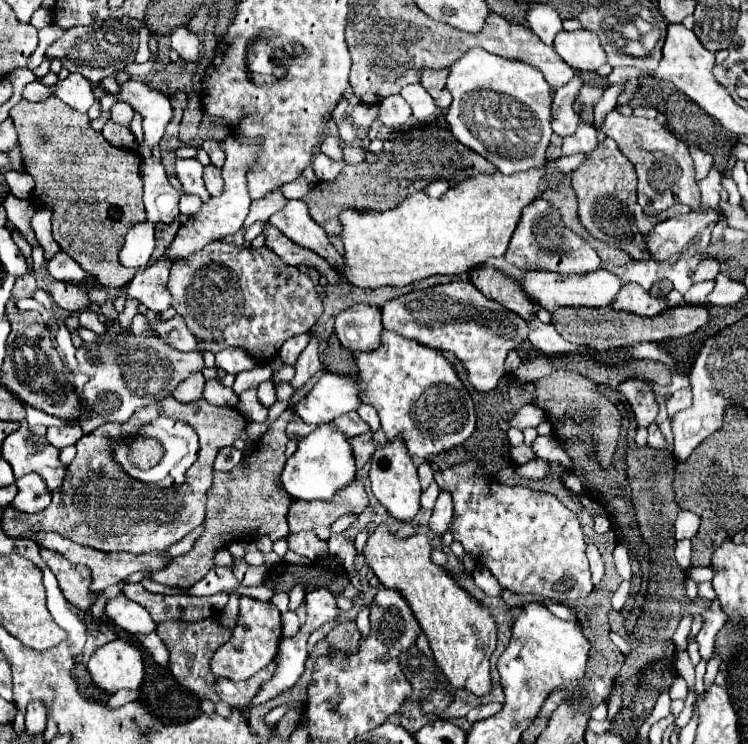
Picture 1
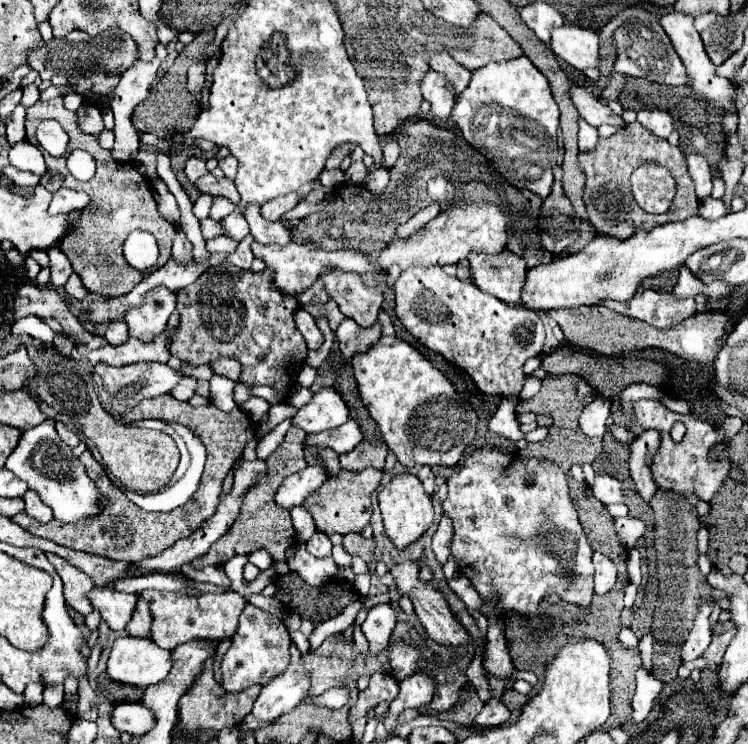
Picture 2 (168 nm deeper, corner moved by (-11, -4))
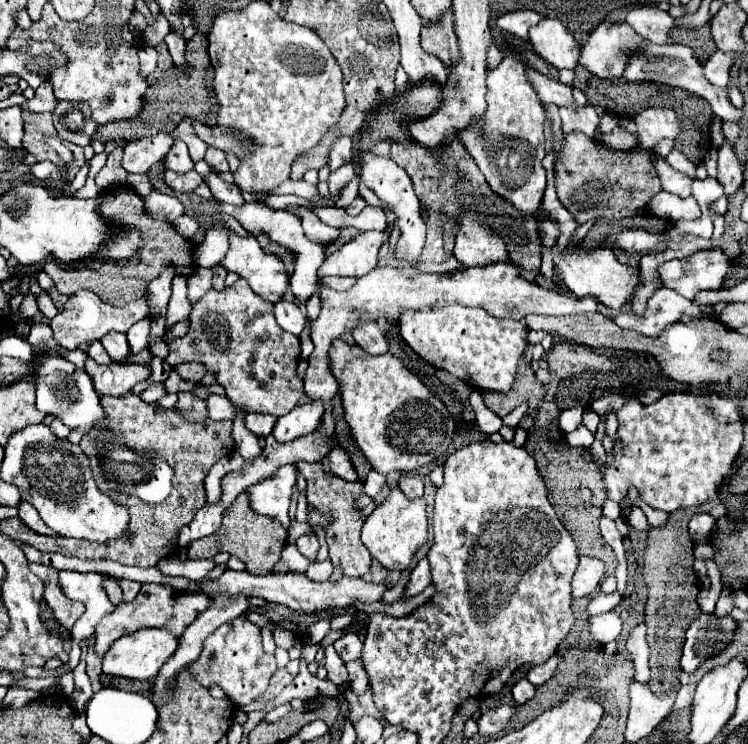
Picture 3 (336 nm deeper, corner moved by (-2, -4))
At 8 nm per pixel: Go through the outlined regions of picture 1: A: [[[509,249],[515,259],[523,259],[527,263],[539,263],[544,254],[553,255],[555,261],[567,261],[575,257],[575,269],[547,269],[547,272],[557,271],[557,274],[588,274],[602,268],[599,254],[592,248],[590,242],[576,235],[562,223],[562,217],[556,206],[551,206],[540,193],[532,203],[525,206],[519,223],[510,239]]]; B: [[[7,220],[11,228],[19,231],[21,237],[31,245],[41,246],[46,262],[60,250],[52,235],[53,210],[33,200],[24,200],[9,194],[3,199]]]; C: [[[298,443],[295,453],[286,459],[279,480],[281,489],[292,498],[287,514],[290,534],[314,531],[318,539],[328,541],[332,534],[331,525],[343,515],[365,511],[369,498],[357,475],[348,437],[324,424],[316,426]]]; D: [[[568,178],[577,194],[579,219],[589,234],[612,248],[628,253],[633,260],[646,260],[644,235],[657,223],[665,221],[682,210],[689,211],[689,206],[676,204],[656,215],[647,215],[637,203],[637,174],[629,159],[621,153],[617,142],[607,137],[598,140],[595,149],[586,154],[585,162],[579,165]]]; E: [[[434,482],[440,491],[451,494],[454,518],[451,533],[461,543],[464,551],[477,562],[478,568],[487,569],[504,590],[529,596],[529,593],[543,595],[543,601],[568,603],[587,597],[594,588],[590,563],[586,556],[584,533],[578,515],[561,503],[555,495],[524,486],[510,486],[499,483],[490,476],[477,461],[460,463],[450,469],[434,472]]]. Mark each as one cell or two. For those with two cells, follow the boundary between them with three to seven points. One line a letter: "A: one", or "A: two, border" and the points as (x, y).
A: one
B: two, border (35, 203), (33, 206), (35, 210), (30, 218), (30, 224), (40, 245)
C: two, border (357, 477), (330, 498), (312, 500), (294, 498), (292, 500)
D: one
E: one

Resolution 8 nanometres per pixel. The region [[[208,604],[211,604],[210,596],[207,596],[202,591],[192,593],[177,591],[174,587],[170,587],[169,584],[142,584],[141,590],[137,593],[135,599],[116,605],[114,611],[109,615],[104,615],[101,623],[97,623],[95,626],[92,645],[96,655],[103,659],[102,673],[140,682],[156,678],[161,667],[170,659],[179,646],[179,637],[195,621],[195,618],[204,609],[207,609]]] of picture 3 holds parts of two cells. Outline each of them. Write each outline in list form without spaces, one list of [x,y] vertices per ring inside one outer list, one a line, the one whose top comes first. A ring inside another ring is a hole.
[[[142,584],[141,590],[137,593],[135,599],[116,605],[114,611],[109,615],[104,615],[101,623],[96,624],[92,639],[93,649],[95,649],[97,656],[103,658],[115,640],[131,635],[139,629],[150,627],[168,629],[179,638],[187,630],[187,627],[195,621],[195,618],[204,609],[207,609],[208,604],[211,604],[210,596],[202,591],[192,593],[177,591],[169,584]]]
[[[152,627],[139,629],[139,631],[123,636],[113,642],[111,648],[102,658],[102,673],[140,682],[154,679],[165,662],[175,653],[178,646],[179,638],[168,629]]]

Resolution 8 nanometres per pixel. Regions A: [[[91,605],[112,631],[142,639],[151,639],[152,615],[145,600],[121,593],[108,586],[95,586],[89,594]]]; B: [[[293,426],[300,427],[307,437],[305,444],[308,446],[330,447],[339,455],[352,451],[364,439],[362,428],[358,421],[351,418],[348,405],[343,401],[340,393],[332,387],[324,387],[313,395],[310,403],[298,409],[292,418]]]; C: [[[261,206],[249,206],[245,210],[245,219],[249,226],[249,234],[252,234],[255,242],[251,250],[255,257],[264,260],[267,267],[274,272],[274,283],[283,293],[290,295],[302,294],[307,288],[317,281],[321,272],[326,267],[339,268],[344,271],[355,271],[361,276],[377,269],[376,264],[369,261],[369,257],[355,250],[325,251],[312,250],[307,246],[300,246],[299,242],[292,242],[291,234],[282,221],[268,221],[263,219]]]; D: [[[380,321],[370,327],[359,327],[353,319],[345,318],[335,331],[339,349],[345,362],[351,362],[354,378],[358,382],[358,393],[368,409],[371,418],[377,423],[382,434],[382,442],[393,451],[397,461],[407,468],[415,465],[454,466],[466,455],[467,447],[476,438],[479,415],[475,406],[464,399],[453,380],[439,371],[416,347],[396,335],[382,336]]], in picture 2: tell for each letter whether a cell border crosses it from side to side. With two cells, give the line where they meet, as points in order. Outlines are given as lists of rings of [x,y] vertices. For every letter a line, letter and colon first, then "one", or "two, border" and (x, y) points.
A: two, border (137, 596), (136, 608), (124, 632)
B: two, border (350, 418), (338, 426), (325, 428), (319, 432), (307, 435)
C: two, border (255, 242), (263, 244), (288, 244), (292, 242)
D: two, border (382, 336), (367, 350), (357, 353), (351, 361)

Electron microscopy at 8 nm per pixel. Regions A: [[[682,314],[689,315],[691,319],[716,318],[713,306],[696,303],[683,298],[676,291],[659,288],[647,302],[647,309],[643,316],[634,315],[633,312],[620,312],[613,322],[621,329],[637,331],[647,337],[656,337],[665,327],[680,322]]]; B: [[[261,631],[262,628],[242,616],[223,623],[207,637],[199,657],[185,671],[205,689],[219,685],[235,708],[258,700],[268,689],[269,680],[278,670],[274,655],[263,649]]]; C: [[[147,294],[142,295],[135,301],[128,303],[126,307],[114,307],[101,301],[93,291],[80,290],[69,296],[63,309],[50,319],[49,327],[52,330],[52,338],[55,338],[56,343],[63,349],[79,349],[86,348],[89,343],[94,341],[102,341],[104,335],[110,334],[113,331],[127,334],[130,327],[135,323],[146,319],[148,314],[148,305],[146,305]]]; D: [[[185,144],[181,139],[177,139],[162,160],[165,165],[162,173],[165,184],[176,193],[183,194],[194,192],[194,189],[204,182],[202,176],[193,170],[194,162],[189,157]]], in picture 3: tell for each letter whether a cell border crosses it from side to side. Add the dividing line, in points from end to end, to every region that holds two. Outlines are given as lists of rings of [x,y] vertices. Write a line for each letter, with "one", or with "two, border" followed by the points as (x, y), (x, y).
A: one
B: one
C: one
D: two, border (165, 169), (168, 168), (177, 172), (192, 170)

